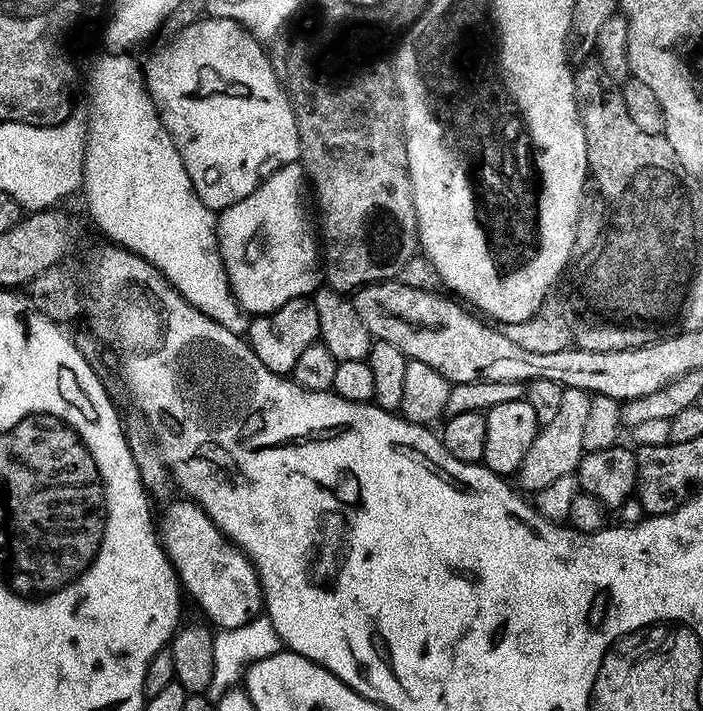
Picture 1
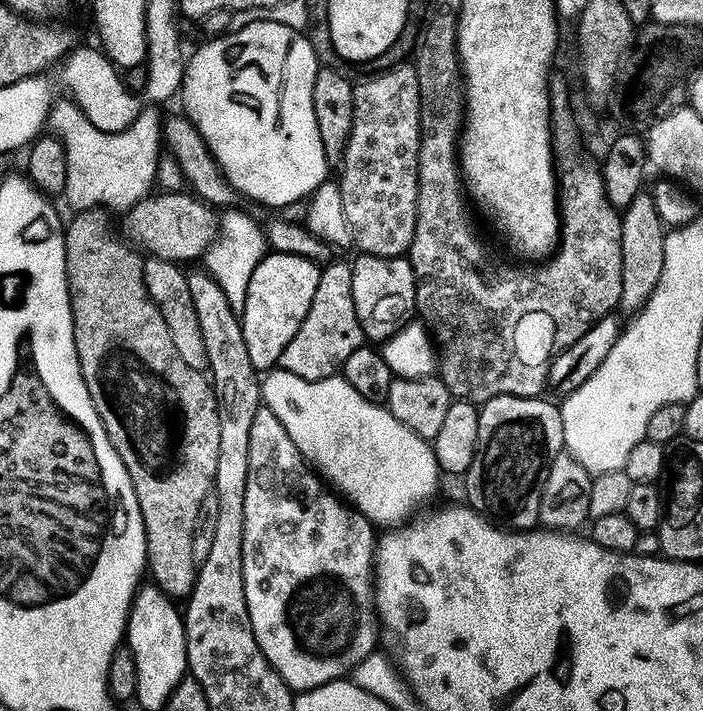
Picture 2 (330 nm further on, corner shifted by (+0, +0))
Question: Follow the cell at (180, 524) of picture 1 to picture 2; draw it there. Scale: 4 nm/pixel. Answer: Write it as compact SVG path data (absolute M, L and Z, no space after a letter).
M263 406L258 410L258 414L254 414L254 426L250 426L250 465L244 495L243 520L244 593L247 612L250 614L252 623L252 633L256 635L262 654L271 662L277 674L288 683L288 687L297 693L308 692L312 688L329 684L331 680L347 677L353 668L358 667L378 648L378 617L374 607L374 553L377 541L377 537L372 536L374 525L360 512L353 512L353 509L339 495L333 494L325 487L321 477L302 459L298 446L294 446L290 434L286 434L286 426L282 426L282 422L278 422L276 415Z

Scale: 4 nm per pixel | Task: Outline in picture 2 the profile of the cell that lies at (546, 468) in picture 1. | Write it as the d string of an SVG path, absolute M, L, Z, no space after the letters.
M651 191L638 193L634 202L630 202L630 206L623 209L620 225L622 226L622 294L618 308L621 313L624 311L635 314L643 308L652 291L658 286L664 265L666 226L660 220L658 210L652 201Z

